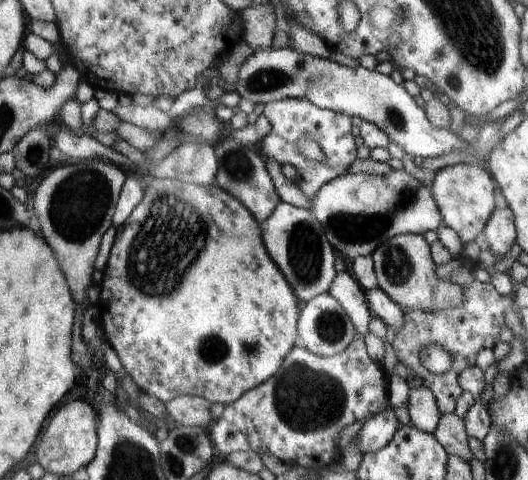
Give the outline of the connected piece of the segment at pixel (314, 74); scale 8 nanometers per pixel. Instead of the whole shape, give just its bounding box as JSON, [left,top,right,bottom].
[234,48,503,163]

